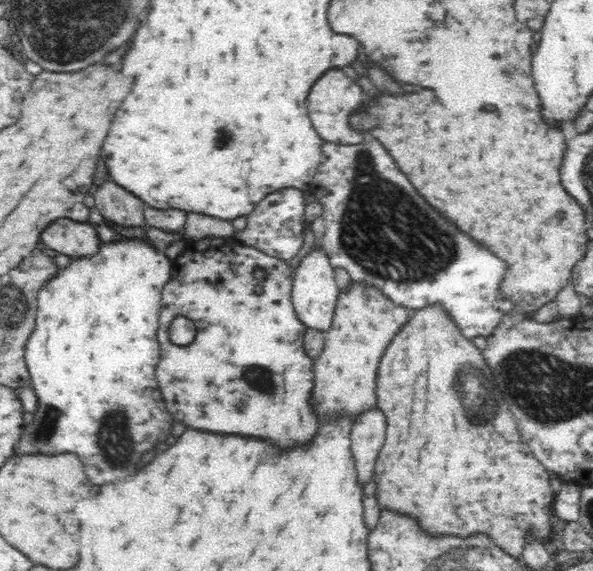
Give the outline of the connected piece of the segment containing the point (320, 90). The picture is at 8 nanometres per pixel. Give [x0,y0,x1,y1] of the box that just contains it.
[308,68,368,145]

